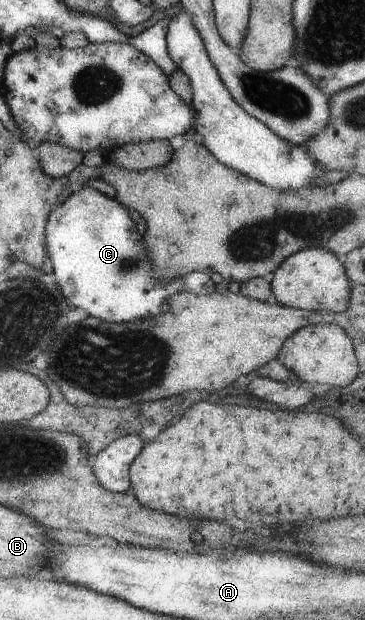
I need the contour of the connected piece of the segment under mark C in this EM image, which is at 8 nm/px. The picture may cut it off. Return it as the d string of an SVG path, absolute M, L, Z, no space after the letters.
M87 185L72 191L62 204L48 214L44 237L51 275L71 306L85 310L89 317L105 322L151 318L166 311L163 298L170 294L189 291L196 295L208 295L214 292L209 274L197 271L165 286L153 282L145 266L141 236L137 234L125 207Z

